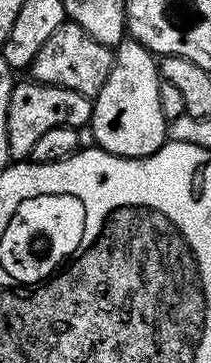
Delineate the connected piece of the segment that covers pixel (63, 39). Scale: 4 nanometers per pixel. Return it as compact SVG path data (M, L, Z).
M66 23L46 39L46 44L34 55L34 63L30 70L31 80L43 85L57 85L78 91L78 95L86 95L95 99L112 70L114 53L109 46L100 45L82 27Z

